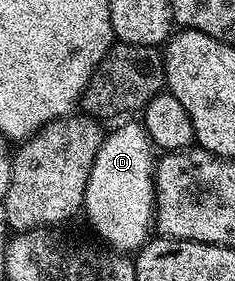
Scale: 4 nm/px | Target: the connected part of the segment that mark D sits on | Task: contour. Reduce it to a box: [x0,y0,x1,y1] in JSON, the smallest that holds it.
[83,121,156,253]

